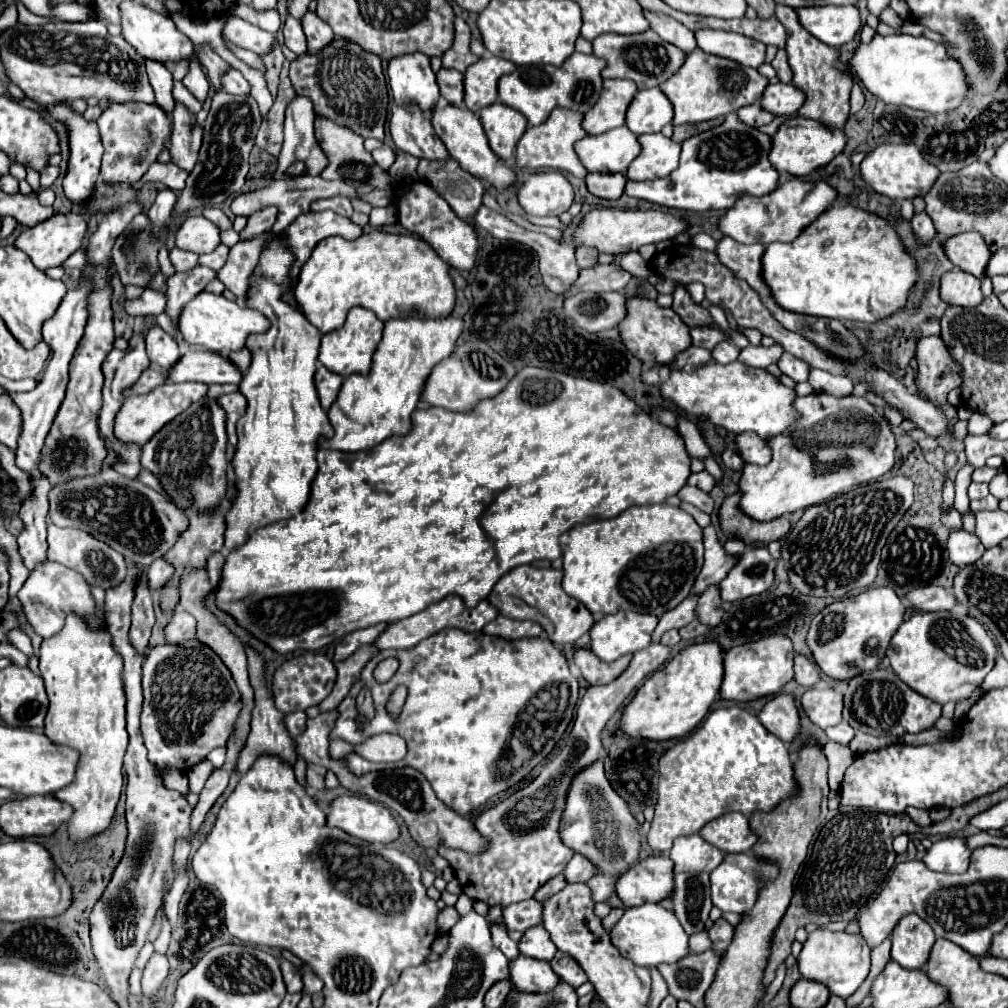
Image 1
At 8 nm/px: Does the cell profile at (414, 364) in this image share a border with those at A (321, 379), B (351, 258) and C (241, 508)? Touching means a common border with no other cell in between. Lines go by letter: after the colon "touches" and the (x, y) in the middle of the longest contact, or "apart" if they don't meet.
A: touches (337, 394)
B: touches (419, 317)
C: touches (326, 436)

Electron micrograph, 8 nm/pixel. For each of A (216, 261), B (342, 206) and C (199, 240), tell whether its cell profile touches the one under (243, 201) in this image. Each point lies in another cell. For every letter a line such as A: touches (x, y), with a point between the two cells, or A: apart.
A: apart
B: touches (330, 197)
C: apart

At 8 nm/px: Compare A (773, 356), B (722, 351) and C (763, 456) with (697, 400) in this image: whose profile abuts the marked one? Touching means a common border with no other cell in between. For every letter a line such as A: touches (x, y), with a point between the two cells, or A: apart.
A: touches (751, 365)
B: touches (724, 364)
C: touches (752, 432)

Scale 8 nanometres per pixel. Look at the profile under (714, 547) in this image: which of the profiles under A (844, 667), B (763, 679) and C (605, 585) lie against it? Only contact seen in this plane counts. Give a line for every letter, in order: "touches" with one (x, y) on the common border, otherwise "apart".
A: apart
B: apart
C: touches (702, 563)

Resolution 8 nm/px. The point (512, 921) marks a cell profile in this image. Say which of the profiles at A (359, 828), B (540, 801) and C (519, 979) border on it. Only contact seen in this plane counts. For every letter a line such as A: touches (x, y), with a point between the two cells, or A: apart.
A: apart
B: touches (518, 901)
C: apart

